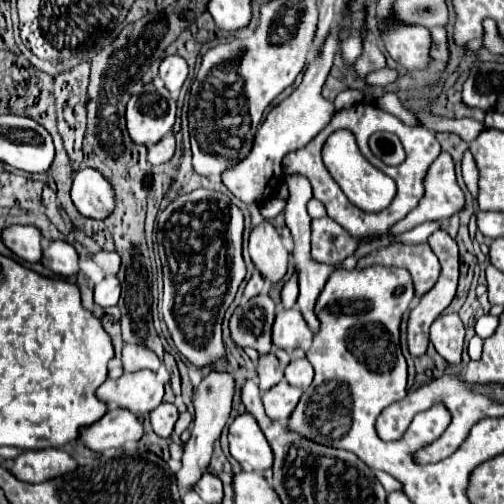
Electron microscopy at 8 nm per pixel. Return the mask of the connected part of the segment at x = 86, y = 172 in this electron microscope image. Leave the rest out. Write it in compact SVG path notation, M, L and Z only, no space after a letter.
M82 168L74 176L72 202L86 218L106 220L114 210L112 184L92 168Z

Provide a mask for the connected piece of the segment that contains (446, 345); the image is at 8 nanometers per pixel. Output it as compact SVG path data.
M458 314L438 316L429 331L429 340L448 364L458 364L464 346L464 324Z

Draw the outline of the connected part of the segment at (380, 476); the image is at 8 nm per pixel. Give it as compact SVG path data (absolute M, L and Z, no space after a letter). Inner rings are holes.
M379 471L376 473L376 479L382 484L388 493L402 490L402 484L385 472Z

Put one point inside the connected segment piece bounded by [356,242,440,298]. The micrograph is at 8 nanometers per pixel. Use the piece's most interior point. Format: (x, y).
(419, 260)

